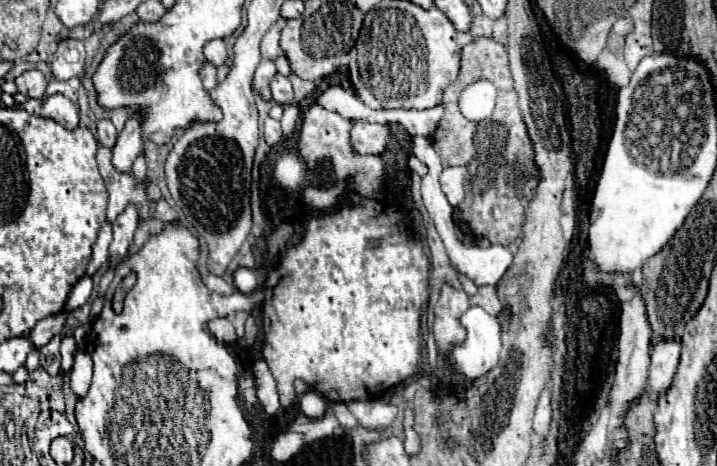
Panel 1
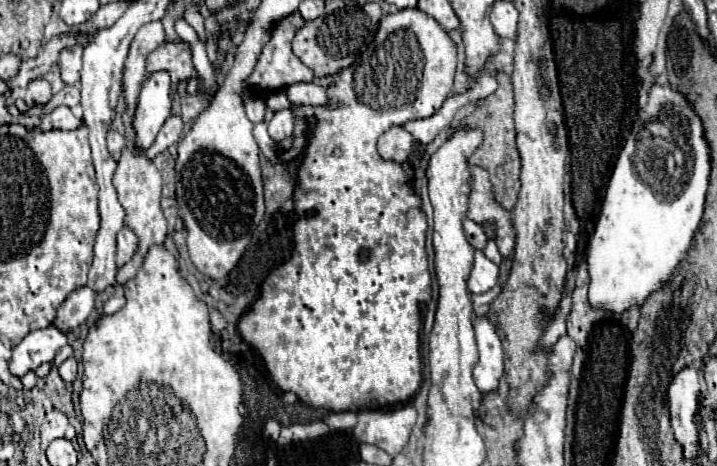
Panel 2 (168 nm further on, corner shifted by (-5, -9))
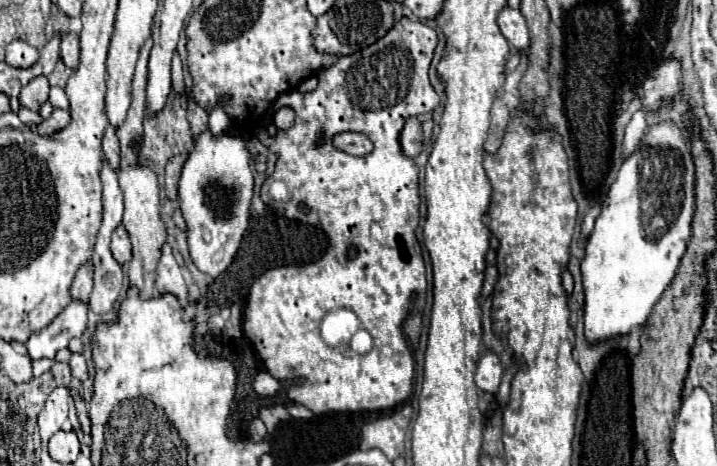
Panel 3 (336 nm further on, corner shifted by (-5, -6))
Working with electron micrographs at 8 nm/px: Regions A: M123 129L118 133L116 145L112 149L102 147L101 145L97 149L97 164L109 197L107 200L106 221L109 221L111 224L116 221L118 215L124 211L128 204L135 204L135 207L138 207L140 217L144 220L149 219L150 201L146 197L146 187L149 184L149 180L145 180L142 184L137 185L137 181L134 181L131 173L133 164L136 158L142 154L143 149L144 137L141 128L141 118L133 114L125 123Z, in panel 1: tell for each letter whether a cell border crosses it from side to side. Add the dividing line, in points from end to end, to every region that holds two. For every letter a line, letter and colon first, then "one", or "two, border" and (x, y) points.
A: two, border (111, 149), (110, 162), (113, 167), (117, 171), (130, 173)

